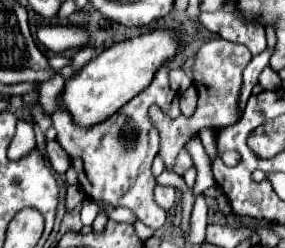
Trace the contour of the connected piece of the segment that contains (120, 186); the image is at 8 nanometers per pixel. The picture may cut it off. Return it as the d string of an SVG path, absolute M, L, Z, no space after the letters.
M166 66L158 70L152 84L144 92L122 106L116 116L108 118L110 126L104 126L104 122L90 128L72 124L72 116L62 106L52 114L52 126L56 128L58 142L68 152L70 162L78 172L80 186L88 198L102 200L110 206L126 206L138 216L138 220L152 230L158 230L166 222L166 212L154 200L156 180L150 172L150 166L158 154L158 134L148 120L150 102L156 102L172 118L180 116L178 94L168 84Z

